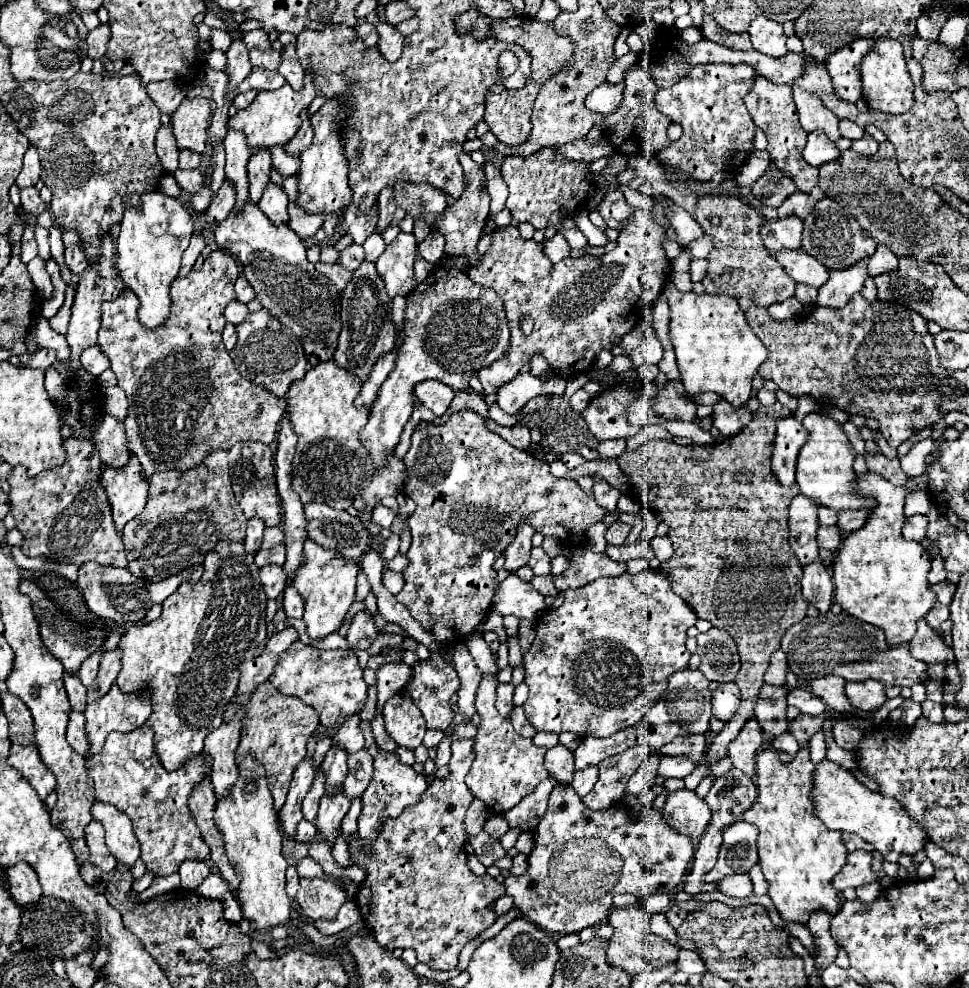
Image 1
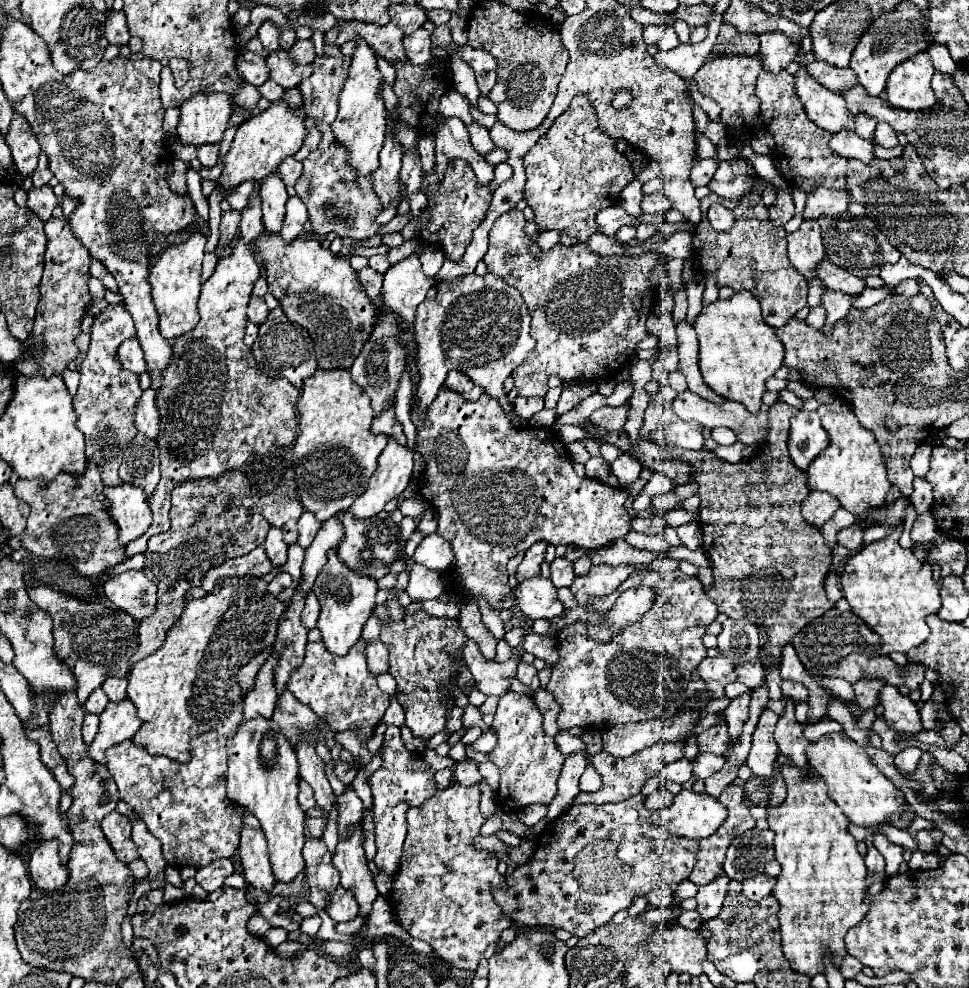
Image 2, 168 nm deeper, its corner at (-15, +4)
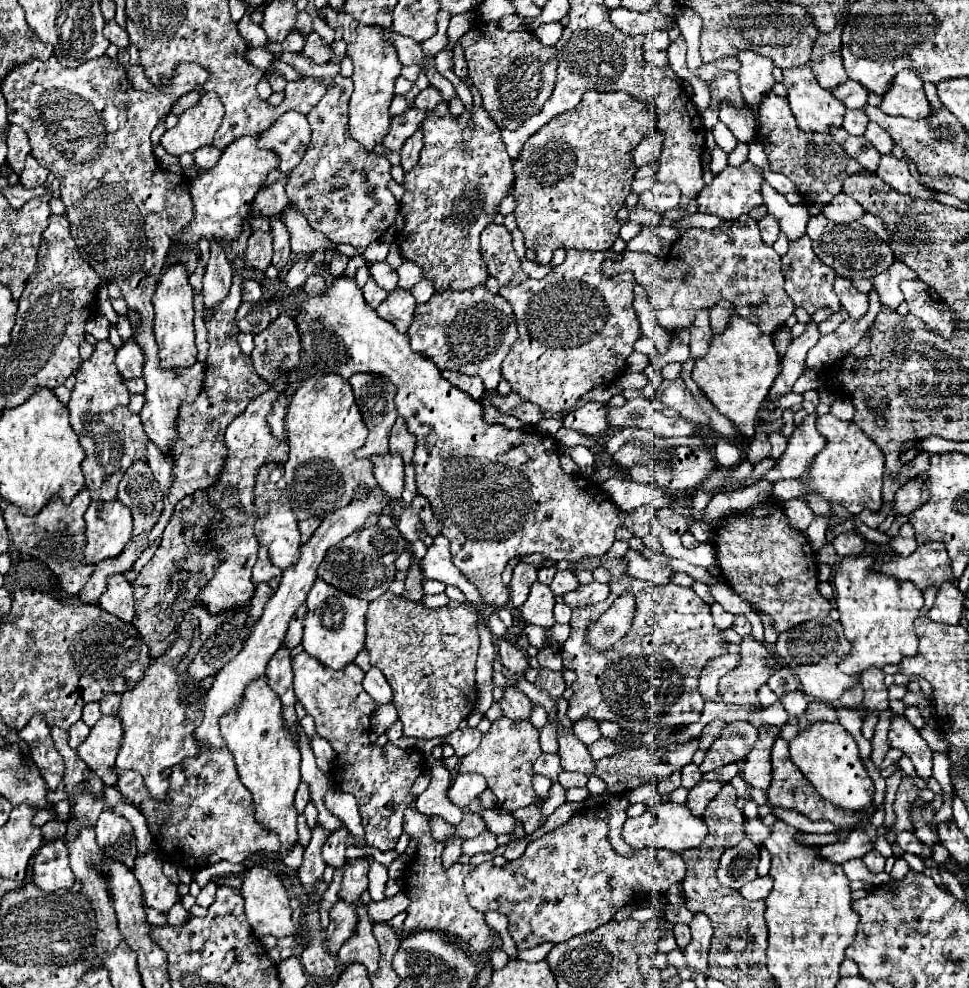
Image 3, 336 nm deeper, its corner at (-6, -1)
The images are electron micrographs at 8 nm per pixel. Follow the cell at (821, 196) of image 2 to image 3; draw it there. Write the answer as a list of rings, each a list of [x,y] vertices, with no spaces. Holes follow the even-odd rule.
[[[840,193],[836,195],[836,199],[832,203],[828,203],[822,211],[824,217],[828,217],[830,221],[834,223],[840,223],[840,225],[848,225],[852,221],[858,221],[866,211],[862,209],[862,205],[858,205],[850,195],[846,193]]]

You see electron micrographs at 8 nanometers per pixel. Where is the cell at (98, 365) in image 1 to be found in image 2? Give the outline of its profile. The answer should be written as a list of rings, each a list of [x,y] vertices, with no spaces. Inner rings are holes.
[[[139,338],[125,340],[119,346],[117,360],[119,360],[119,364],[123,364],[123,368],[127,368],[129,372],[135,372],[135,374],[141,374],[147,370],[147,364],[143,360],[143,350],[139,346]]]

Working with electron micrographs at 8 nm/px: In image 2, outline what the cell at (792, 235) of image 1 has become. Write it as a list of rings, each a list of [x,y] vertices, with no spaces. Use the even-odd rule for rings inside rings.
[[[803,220],[799,230],[787,234],[787,254],[791,264],[805,276],[805,280],[817,278],[815,266],[823,260],[825,248],[821,242],[821,228],[817,220]]]

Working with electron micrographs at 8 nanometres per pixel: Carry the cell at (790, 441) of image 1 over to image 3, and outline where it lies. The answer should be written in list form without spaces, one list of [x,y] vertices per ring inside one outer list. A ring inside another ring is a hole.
[[[808,415],[788,439],[788,449],[778,459],[778,465],[766,473],[766,481],[776,483],[780,479],[798,479],[812,463],[816,453],[824,447],[824,443],[826,439],[816,431],[816,417]]]

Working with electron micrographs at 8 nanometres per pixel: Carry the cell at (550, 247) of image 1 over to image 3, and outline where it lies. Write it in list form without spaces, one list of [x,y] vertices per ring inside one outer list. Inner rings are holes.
[[[748,215],[736,219],[732,229],[720,235],[712,235],[704,229],[688,229],[672,243],[666,263],[650,253],[624,251],[624,257],[614,261],[614,269],[618,269],[618,273],[632,271],[642,285],[648,281],[652,309],[660,327],[670,333],[688,329],[694,323],[696,311],[712,309],[720,299],[730,301],[738,317],[748,319],[768,335],[784,327],[786,317],[794,313],[794,303],[782,287],[780,255],[760,239],[758,223]]]

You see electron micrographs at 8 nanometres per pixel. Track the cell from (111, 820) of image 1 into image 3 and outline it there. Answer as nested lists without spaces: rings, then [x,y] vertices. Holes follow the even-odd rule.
[[[146,853],[144,857],[136,859],[134,875],[144,891],[144,903],[160,913],[168,913],[174,903],[180,901],[178,885],[174,885],[162,873],[162,857],[156,853]]]

